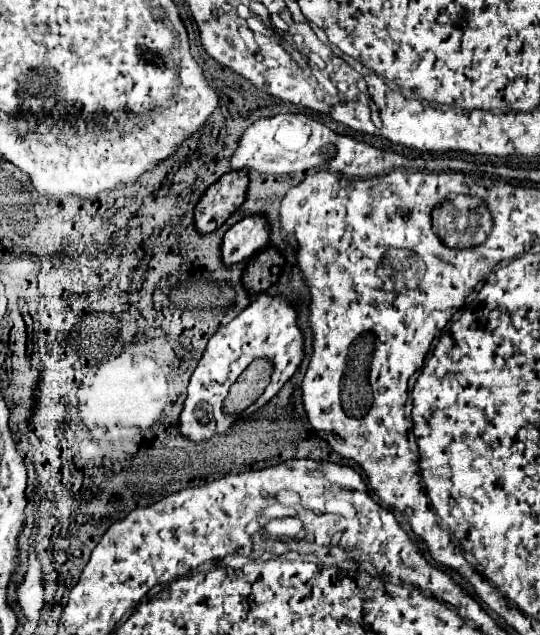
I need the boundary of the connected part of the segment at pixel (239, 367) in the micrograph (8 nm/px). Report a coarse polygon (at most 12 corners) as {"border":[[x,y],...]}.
{"border":[[256,297],[210,337],[188,385],[178,433],[226,433],[230,385],[256,359],[272,363],[264,407],[304,357],[284,297]]}

